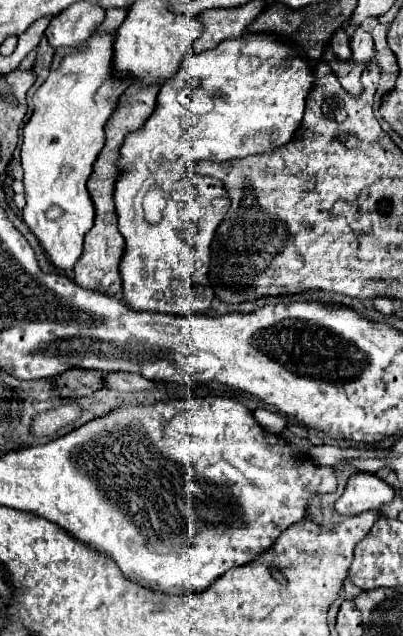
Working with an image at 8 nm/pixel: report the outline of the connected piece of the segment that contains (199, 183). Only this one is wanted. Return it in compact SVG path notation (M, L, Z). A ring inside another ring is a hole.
M244 33L238 39L224 39L212 51L192 53L180 65L178 73L162 85L156 111L148 117L142 129L128 133L124 141L120 151L122 175L118 177L114 191L118 229L126 239L126 251L120 263L122 289L124 301L132 309L170 315L208 313L214 299L214 291L206 277L210 269L210 243L216 227L230 207L230 199L218 179L192 173L190 163L200 159L226 161L240 157L240 149L236 155L236 147L242 147L242 157L246 157L262 153L264 147L268 153L286 145L286 141L290 141L290 137L294 137L300 129L306 97L312 87L314 73L302 53L298 53L298 49L290 49L286 41L270 37L270 33ZM152 187L158 187L166 197L158 223L148 223L144 219L142 199Z

